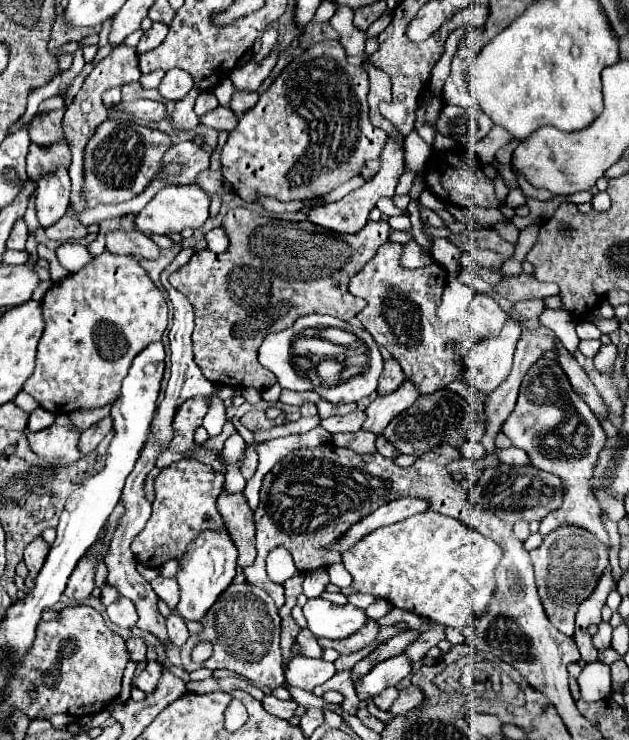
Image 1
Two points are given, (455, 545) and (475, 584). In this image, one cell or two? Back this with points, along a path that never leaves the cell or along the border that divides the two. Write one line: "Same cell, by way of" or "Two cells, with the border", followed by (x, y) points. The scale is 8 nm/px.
Same cell, by way of (443, 552), (475, 583)

